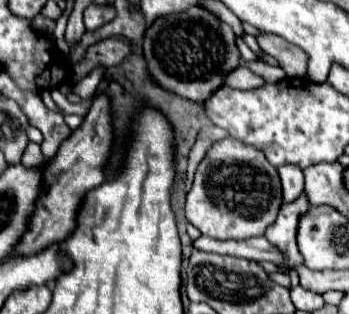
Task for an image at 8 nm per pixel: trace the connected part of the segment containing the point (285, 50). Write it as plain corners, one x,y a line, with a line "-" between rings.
262,33
258,37
258,43
260,43
264,53
272,55
280,63
280,67
286,71
288,77
300,77
302,79
306,75
308,57
304,55
304,51
300,51
300,47
286,43
282,37
270,35
270,33

